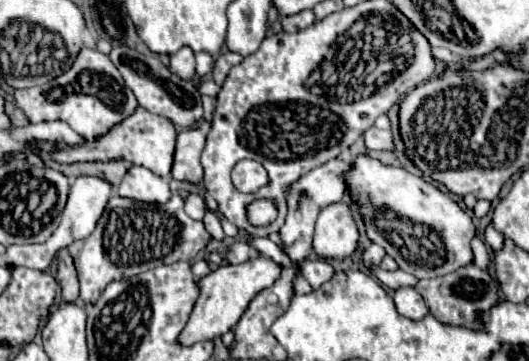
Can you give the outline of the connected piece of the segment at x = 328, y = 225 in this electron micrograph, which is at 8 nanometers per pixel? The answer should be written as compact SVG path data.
M343 203L325 207L315 223L313 251L323 259L347 259L357 247L357 227Z

